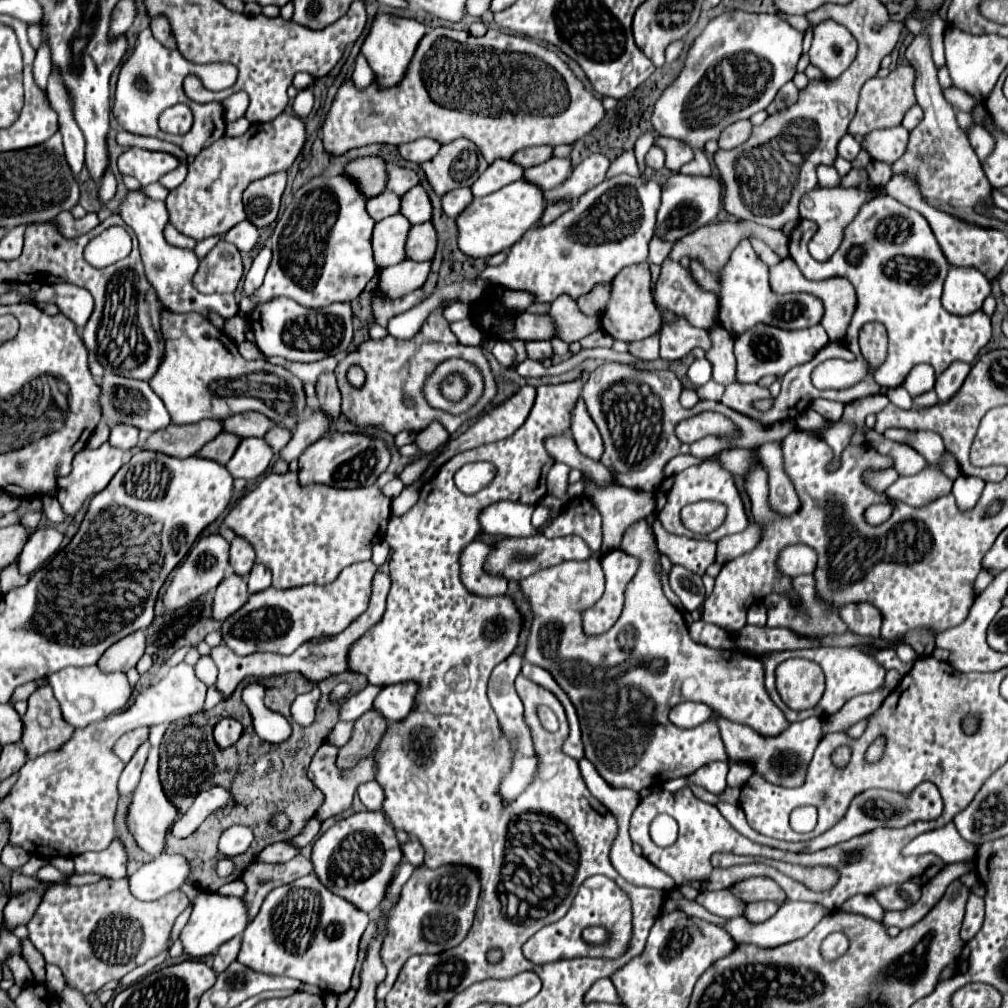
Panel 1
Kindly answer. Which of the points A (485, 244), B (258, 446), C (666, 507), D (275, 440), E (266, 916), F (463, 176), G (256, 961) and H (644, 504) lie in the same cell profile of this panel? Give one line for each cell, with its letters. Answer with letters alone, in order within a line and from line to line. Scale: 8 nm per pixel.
A
B
C
D
E G
F
H

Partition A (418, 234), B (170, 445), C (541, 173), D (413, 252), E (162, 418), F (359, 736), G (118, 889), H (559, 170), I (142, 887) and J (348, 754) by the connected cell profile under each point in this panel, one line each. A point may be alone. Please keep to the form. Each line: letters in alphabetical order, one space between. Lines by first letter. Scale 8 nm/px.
A D
B
C H
E
F J
G
I

